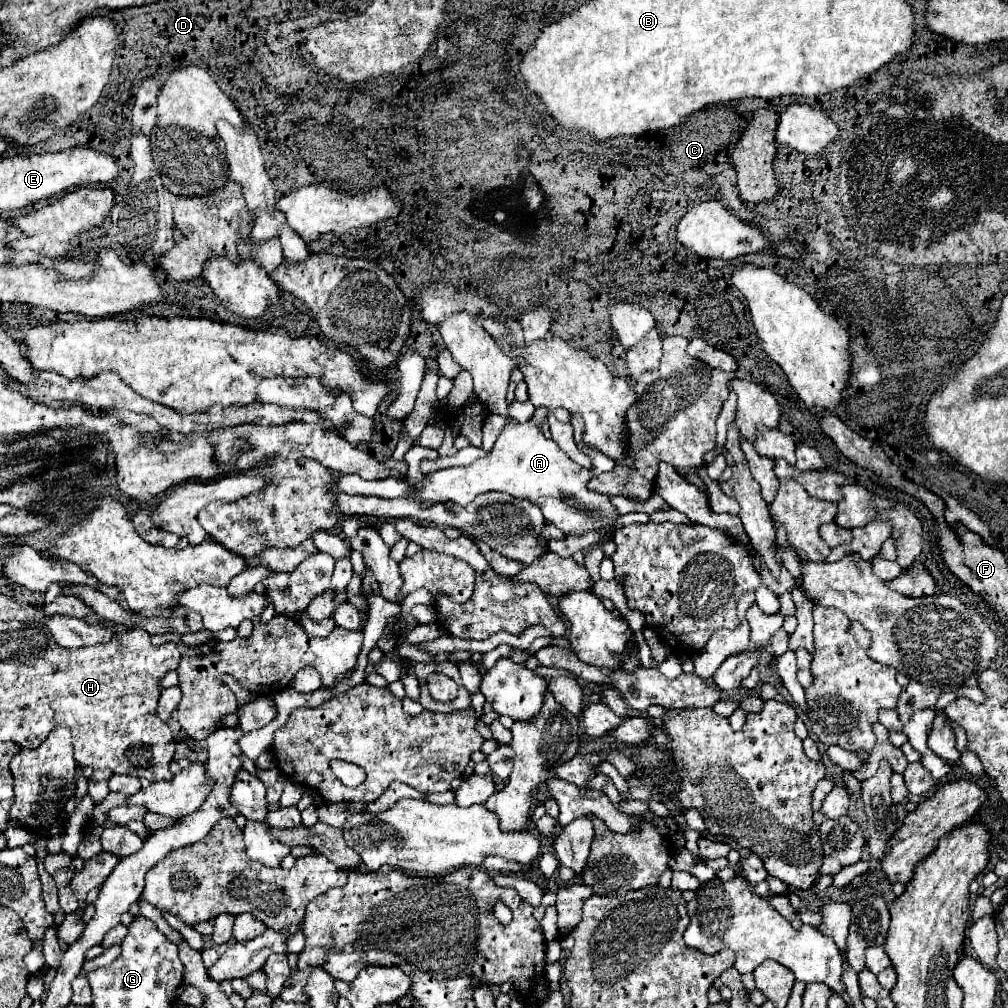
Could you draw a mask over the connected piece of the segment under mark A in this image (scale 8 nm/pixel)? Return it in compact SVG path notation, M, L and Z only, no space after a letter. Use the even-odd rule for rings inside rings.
M538 408L534 412L534 418L526 424L512 424L508 422L504 430L500 432L498 440L494 442L494 448L488 456L474 460L468 466L456 466L456 468L444 468L432 474L426 474L422 482L416 486L410 486L408 480L400 478L386 478L386 480L362 480L356 474L344 474L336 478L334 490L338 494L366 494L366 496L378 496L378 498L398 498L414 494L420 494L420 500L434 500L434 502L456 502L460 506L466 506L482 492L508 492L514 498L528 500L532 504L538 504L546 520L558 528L562 528L566 534L578 536L588 530L608 530L608 524L618 518L614 512L614 506L610 504L608 496L596 494L586 488L588 480L596 474L613 470L616 462L608 456L604 456L600 450L594 450L592 470L580 468L574 460L570 460L554 440L546 440L540 430L540 420L548 410Z

